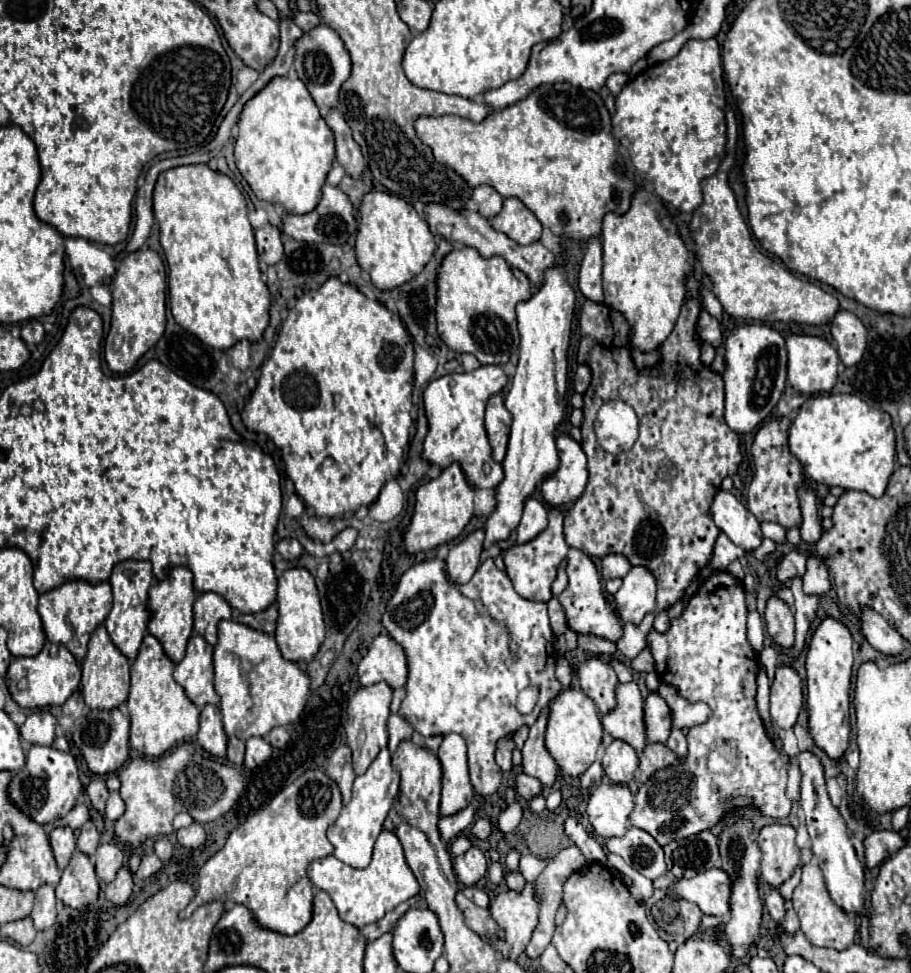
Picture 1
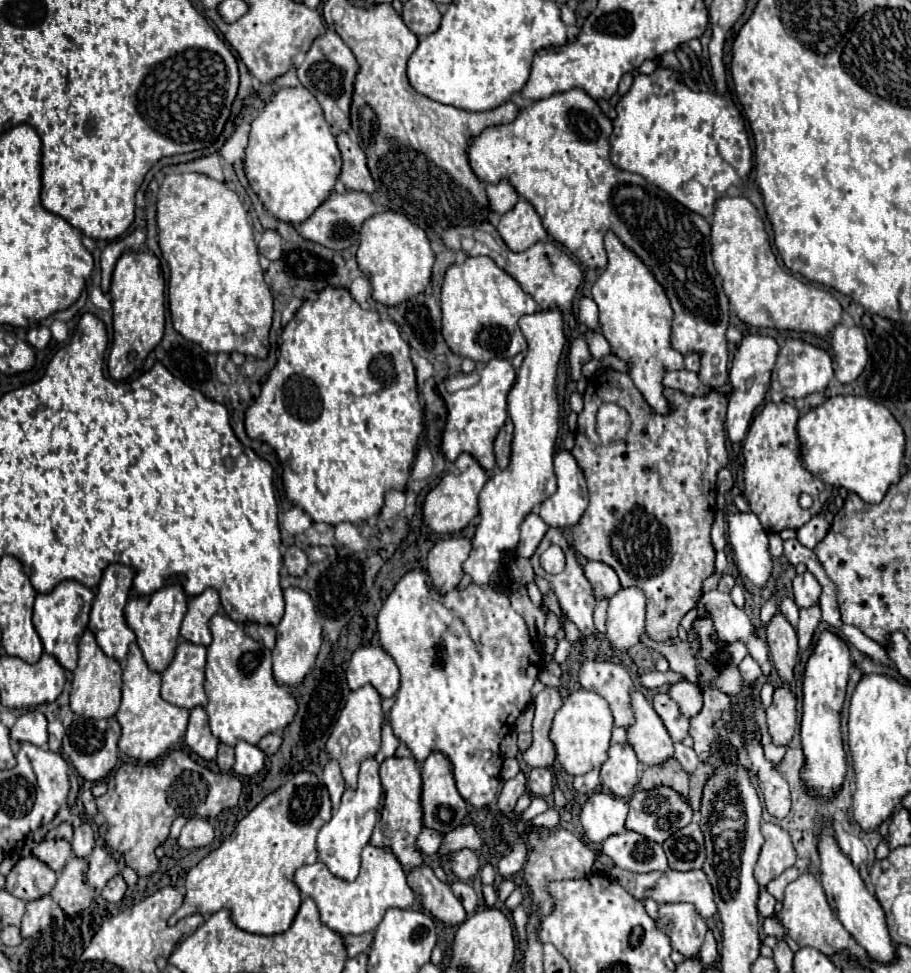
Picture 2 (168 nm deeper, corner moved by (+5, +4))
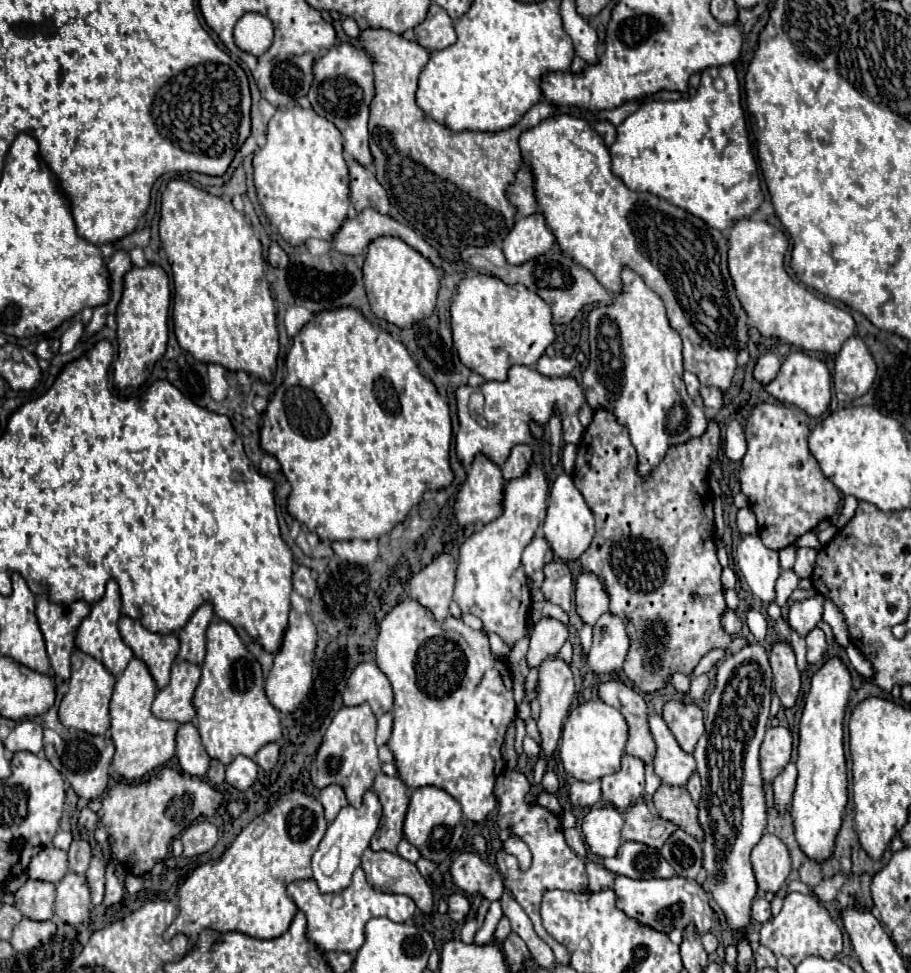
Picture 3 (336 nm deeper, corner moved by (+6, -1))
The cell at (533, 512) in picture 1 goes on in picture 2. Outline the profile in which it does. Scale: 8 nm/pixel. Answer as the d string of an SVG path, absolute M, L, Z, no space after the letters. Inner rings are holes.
M529 514L521 524L521 540L517 546L517 554L523 558L531 558L545 532L547 532L547 524L541 520L541 516Z

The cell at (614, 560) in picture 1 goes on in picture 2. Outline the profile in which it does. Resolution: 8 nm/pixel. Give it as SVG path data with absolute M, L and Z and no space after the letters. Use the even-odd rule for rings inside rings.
M587 562L583 566L583 572L585 572L585 578L589 580L589 584L593 586L595 600L609 600L611 596L615 596L621 590L617 574L607 564Z

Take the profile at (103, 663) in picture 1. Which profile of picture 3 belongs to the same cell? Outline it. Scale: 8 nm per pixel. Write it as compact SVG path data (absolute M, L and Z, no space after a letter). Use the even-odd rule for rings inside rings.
M76 649L74 655L72 655L70 689L64 695L60 709L58 709L58 717L60 717L62 725L66 725L70 729L86 731L86 733L104 735L110 727L108 703L110 703L110 697L112 697L112 691L114 691L114 683L116 683L116 677L98 659L94 659L88 653Z

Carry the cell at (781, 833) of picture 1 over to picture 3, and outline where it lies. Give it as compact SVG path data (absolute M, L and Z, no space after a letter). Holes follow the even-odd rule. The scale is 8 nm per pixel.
M764 833L752 851L752 867L760 891L776 893L792 871L792 859L784 841L772 833Z

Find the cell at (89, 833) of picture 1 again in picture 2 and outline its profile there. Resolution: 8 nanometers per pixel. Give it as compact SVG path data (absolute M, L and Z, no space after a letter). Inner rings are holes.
M81 824L79 828L75 828L75 836L71 840L73 852L77 858L87 858L89 852L95 846L95 838L93 838L93 830L89 824Z

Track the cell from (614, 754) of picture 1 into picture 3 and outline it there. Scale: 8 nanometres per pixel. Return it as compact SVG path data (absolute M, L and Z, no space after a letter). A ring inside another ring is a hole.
M624 755L622 767L602 777L602 797L614 807L630 807L644 791L644 763L638 757Z

